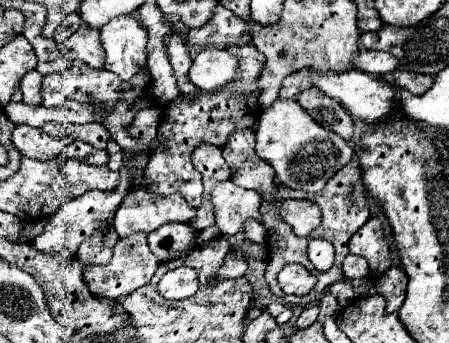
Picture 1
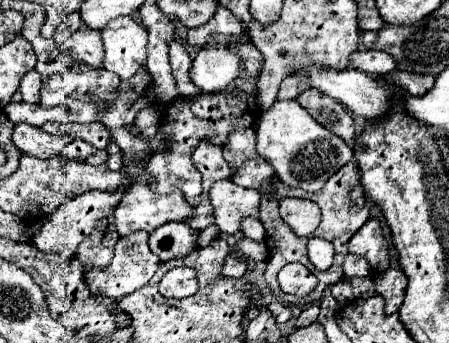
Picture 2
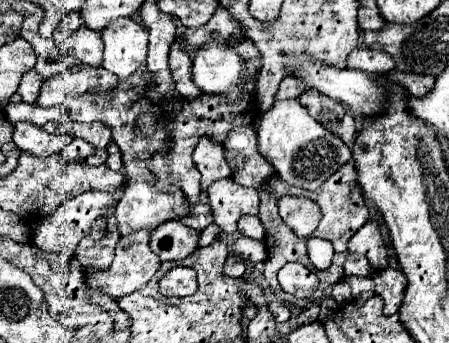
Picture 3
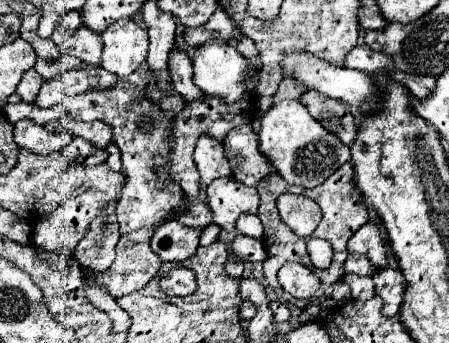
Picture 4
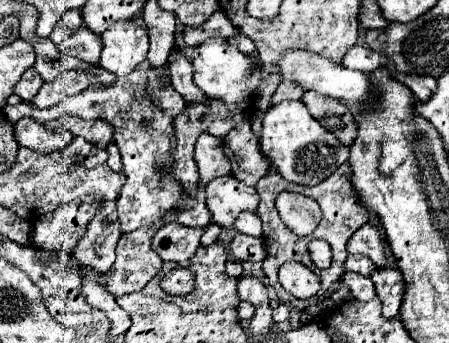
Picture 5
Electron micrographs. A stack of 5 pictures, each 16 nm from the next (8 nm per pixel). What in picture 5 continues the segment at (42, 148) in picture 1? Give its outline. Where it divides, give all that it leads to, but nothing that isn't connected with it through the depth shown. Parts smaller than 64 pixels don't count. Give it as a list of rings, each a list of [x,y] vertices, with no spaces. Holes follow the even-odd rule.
[[[32,118],[18,120],[14,124],[14,134],[16,134],[18,146],[32,148],[34,152],[40,152],[40,154],[62,150],[74,138],[70,132],[50,132],[42,124],[34,122]]]

